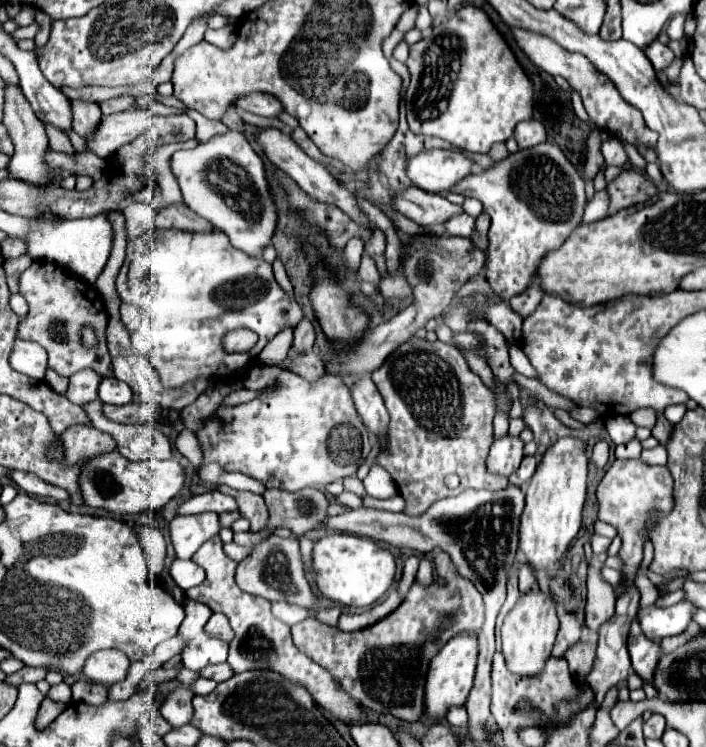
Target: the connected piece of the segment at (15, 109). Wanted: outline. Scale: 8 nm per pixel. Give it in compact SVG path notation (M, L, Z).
M10 83L4 85L4 119L2 119L2 125L8 129L8 133L14 141L14 147L16 147L16 151L10 159L10 165L8 165L10 177L38 185L38 183L46 183L44 173L48 173L48 183L50 183L52 171L46 169L46 165L42 161L42 157L48 149L48 137L46 137L42 121L36 117L36 113L28 105L28 99L24 97L24 93L18 85L10 85Z

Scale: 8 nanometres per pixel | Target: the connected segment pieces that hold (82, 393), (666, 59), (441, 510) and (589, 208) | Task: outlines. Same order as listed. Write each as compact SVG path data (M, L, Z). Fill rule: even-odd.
M82 369L70 377L70 387L68 387L68 399L72 403L82 405L84 401L94 401L98 399L98 383L102 377L96 375L92 369Z
M654 41L652 45L648 45L648 49L644 53L652 61L652 65L654 65L656 71L666 69L672 63L672 59L674 59L674 53L666 45L662 45L660 41Z
M508 485L506 489L496 493L468 489L456 497L436 501L420 517L362 507L362 509L346 509L346 513L330 517L324 523L326 529L370 537L376 541L390 543L394 547L414 549L418 553L430 553L434 547L438 547L450 555L458 573L470 579L476 585L476 589L480 589L486 605L486 621L478 633L480 655L474 687L464 705L468 711L468 729L486 729L490 719L490 665L494 655L494 623L506 599L506 579L518 549L518 525L522 509L524 509L522 491L514 485Z
M602 191L602 193L596 193L592 197L592 201L586 205L586 211L584 211L584 223L594 223L594 221L600 221L604 219L608 213L608 195Z

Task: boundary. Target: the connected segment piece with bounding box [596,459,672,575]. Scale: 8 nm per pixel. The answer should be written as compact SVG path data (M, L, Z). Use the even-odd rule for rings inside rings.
M616 459L608 467L606 475L602 477L596 497L600 501L598 519L614 525L618 529L618 535L622 537L622 547L618 553L618 557L622 559L622 575L634 575L642 563L642 541L648 535L648 531L646 531L648 511L656 509L660 513L668 513L672 509L672 477L666 467L650 467L650 465L644 465L640 459Z

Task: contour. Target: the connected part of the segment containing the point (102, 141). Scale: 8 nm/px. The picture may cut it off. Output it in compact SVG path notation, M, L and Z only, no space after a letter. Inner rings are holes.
M128 109L114 115L104 115L94 133L86 139L86 149L96 153L98 157L110 157L120 145L134 141L136 135L148 129L152 119L152 111Z

